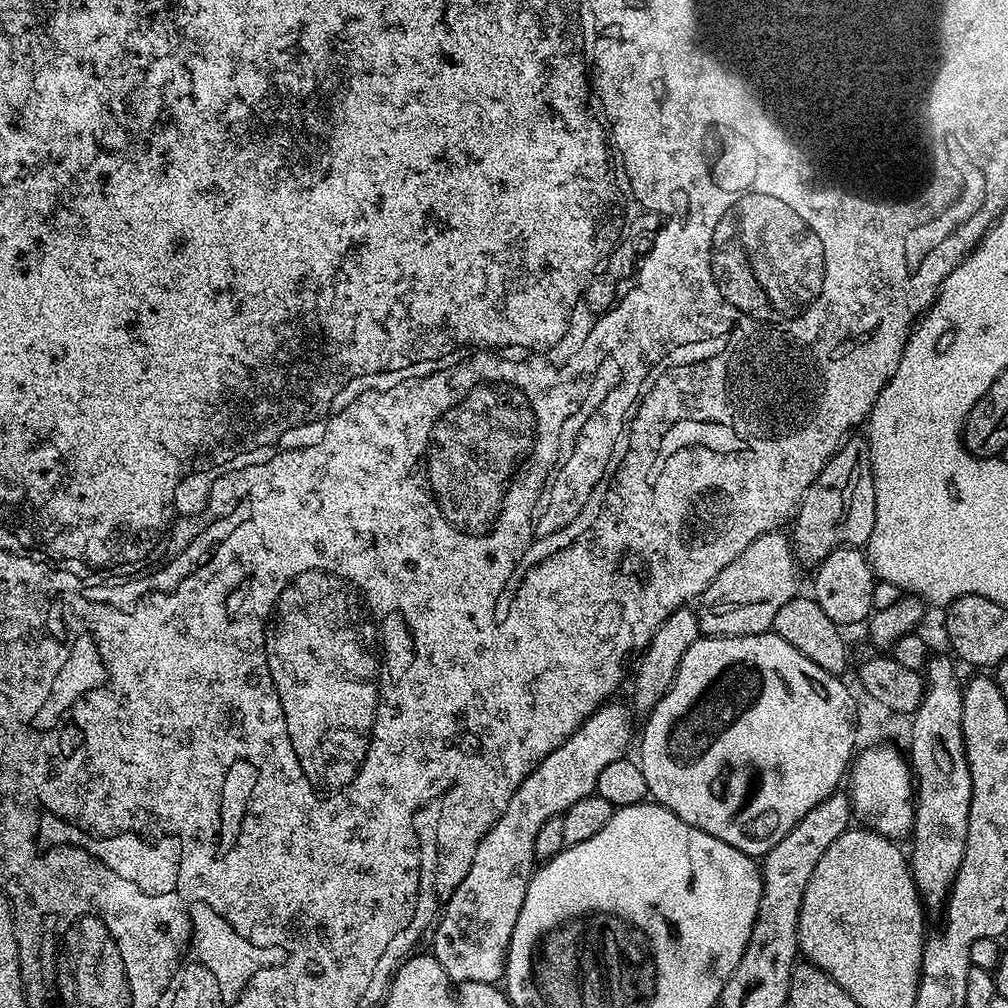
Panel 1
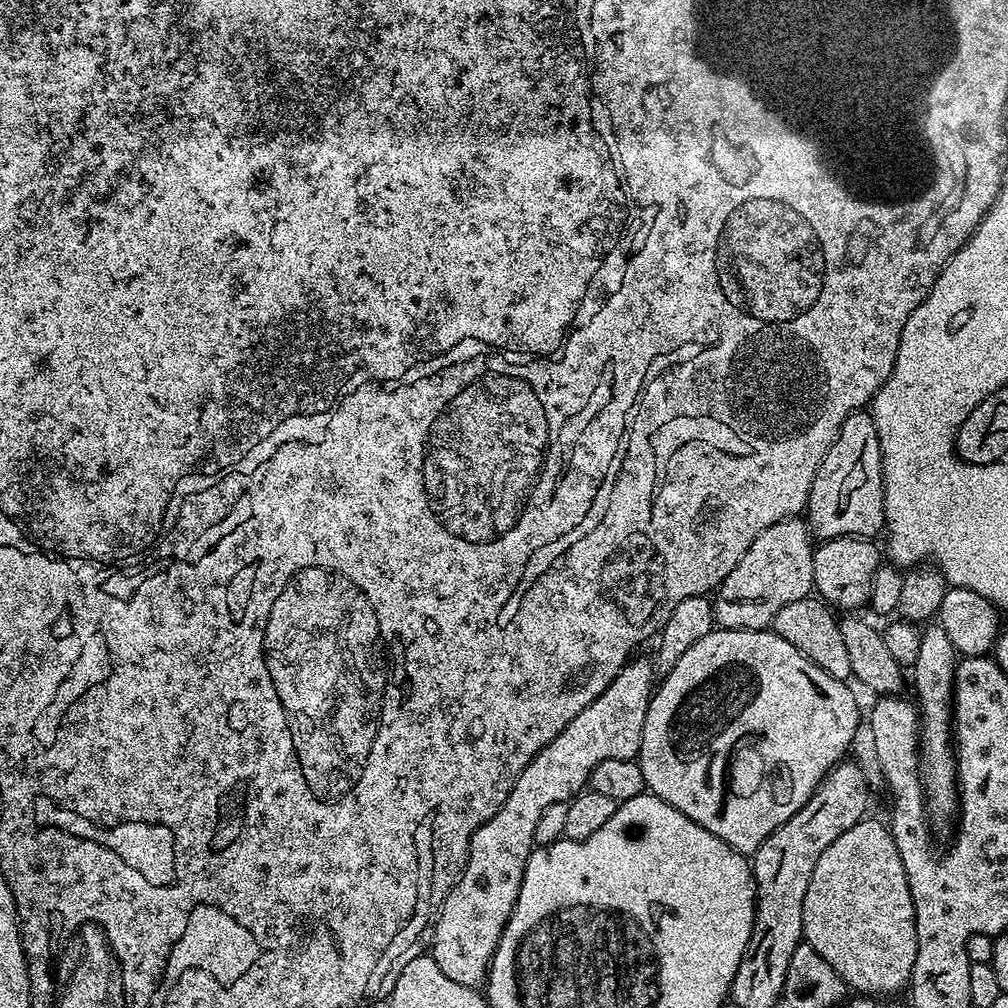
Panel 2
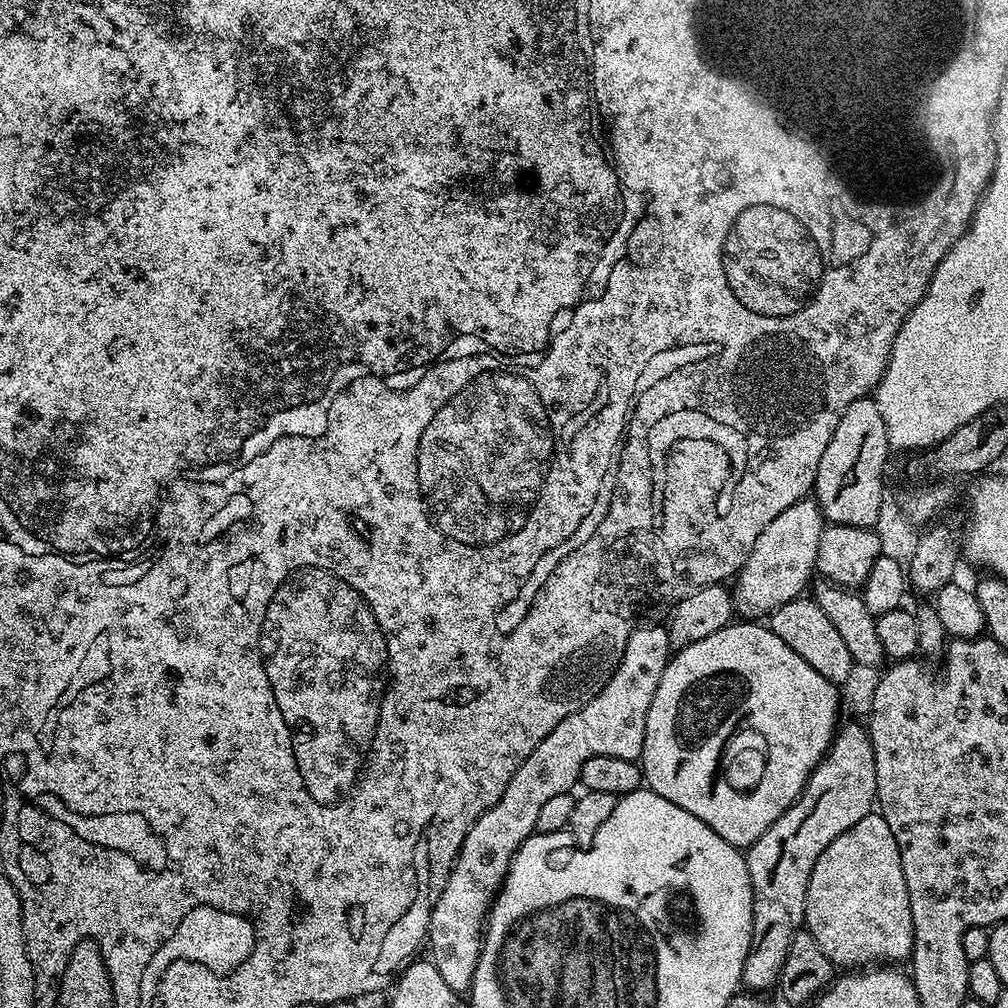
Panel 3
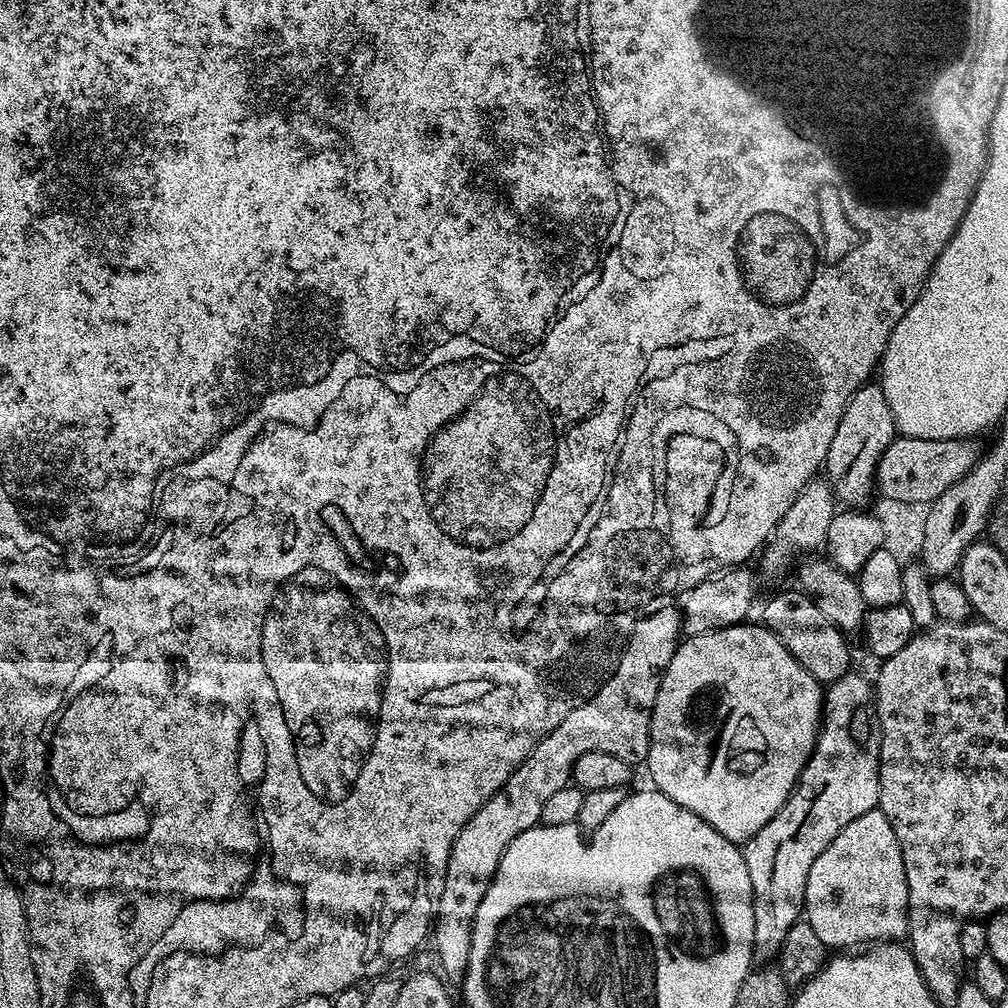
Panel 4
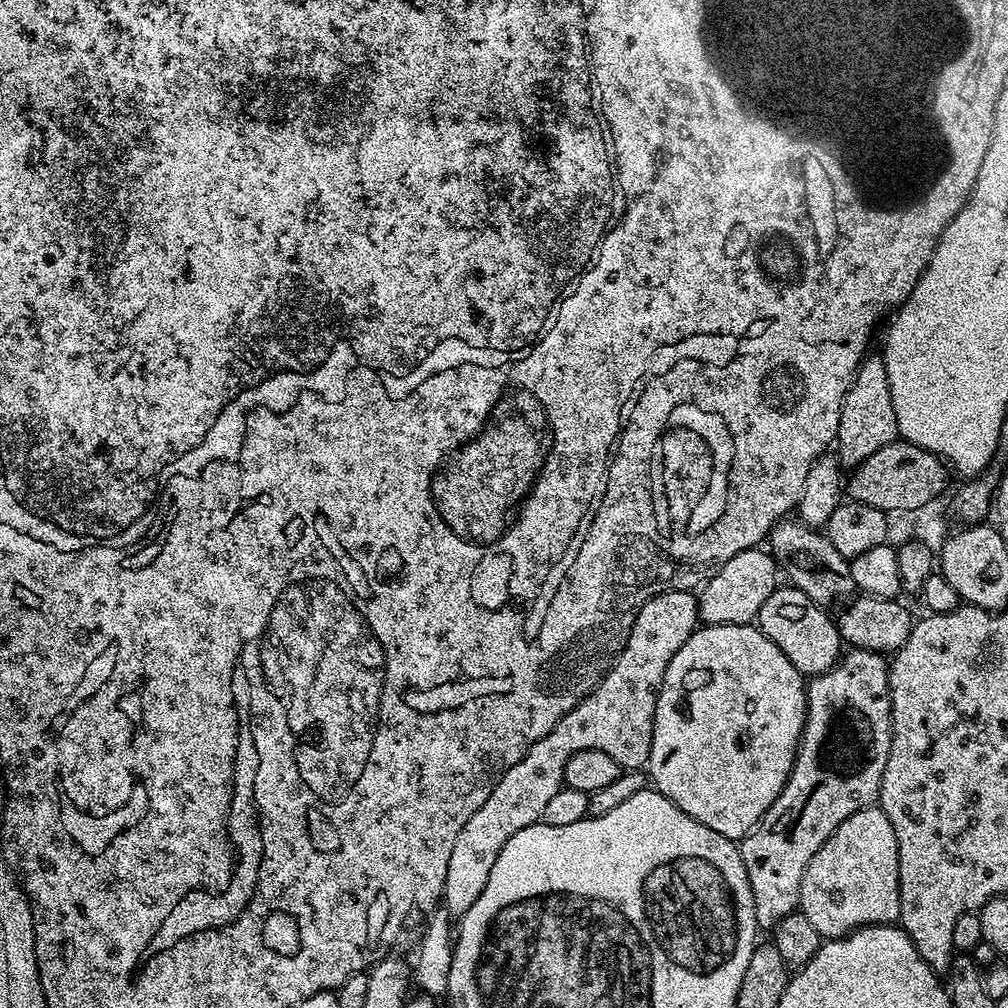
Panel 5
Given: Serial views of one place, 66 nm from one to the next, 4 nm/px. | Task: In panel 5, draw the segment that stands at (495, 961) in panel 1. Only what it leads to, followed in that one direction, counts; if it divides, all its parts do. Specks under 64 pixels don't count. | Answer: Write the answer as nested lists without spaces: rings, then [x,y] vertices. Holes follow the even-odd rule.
[[[691,591],[663,592],[651,596],[635,613],[626,646],[620,651],[616,664],[604,675],[600,685],[582,703],[574,706],[570,714],[563,716],[554,730],[546,734],[546,738],[534,742],[528,753],[517,764],[510,766],[506,774],[502,774],[500,781],[492,787],[490,798],[486,798],[486,802],[478,806],[476,813],[470,814],[470,822],[462,826],[458,839],[454,841],[454,850],[450,853],[450,866],[446,870],[444,883],[442,904],[449,917],[464,916],[466,910],[470,910],[474,902],[478,902],[478,894],[486,890],[486,878],[490,878],[490,870],[494,870],[494,862],[498,862],[502,846],[506,846],[506,842],[514,838],[518,830],[526,830],[526,826],[543,821],[550,798],[554,798],[554,794],[558,794],[558,790],[564,787],[566,762],[570,762],[570,758],[578,754],[578,750],[602,750],[602,754],[610,754],[610,758],[614,758],[614,762],[618,762],[624,770],[640,770],[647,765],[654,734],[654,710],[662,678],[666,674],[666,666],[670,666],[670,658],[678,654],[680,647],[696,631],[700,620],[700,606]]]

